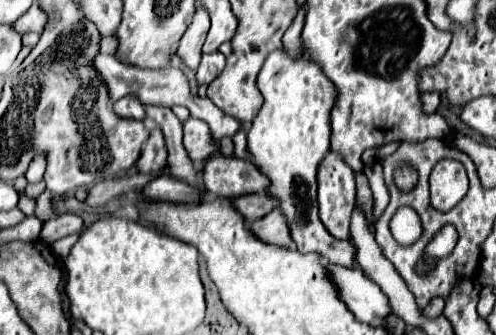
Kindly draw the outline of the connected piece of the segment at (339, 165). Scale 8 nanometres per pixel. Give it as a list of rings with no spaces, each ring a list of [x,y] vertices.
[[[327,151],[327,157],[319,163],[317,173],[319,189],[319,217],[333,237],[349,237],[351,211],[355,207],[355,173],[335,151]]]

